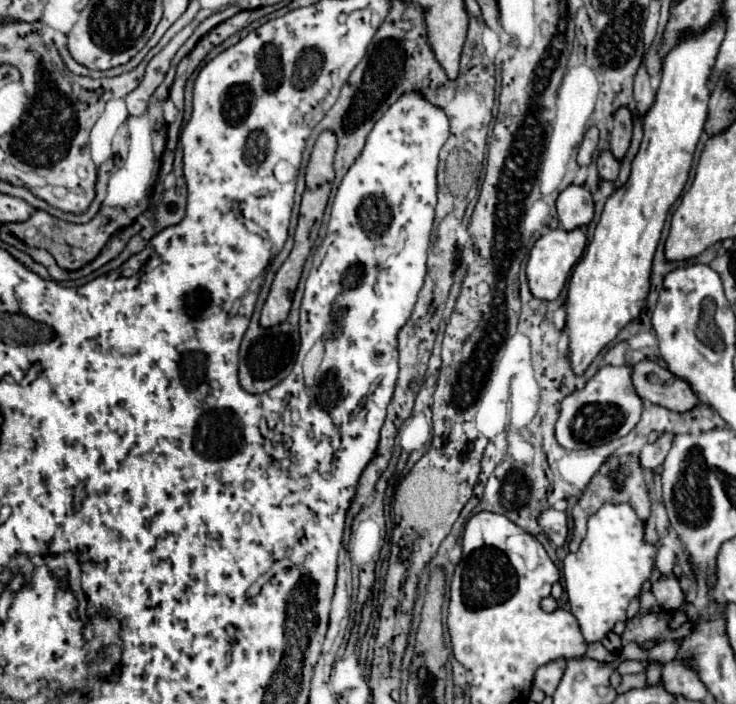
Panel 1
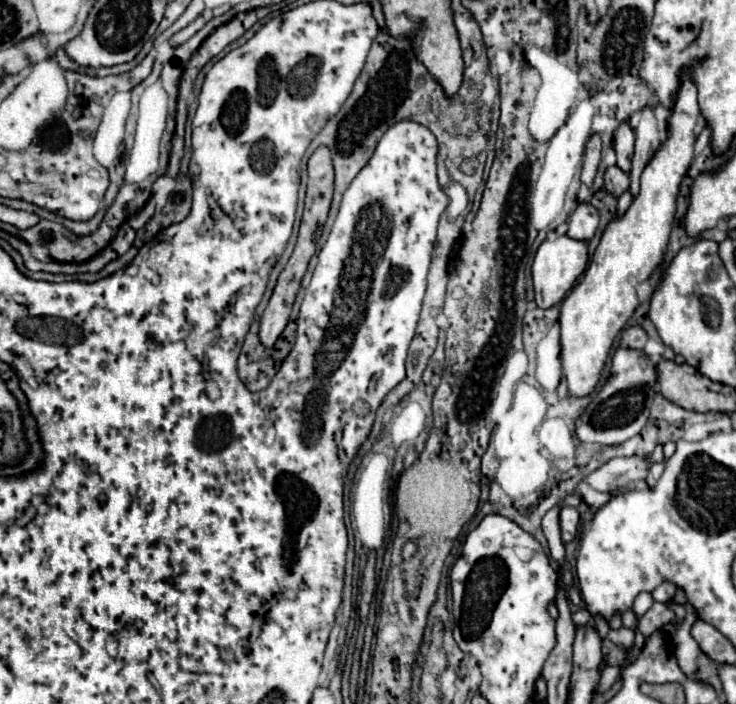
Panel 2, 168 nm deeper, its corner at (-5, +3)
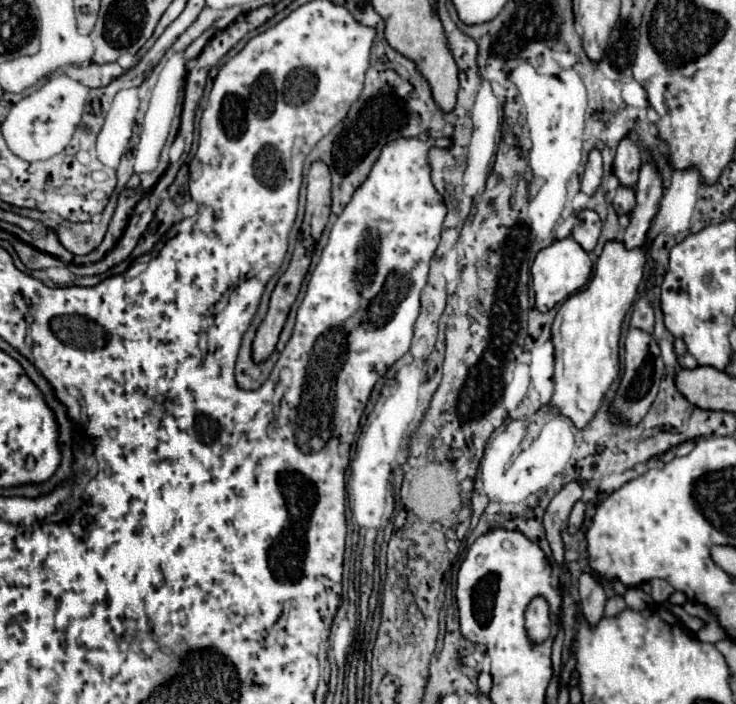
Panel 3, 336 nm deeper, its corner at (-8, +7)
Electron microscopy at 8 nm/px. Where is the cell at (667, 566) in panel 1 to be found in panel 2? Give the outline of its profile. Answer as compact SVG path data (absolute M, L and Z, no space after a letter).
M664 581L662 585L658 585L658 587L652 591L652 597L654 597L654 601L664 603L664 601L672 599L674 593L676 593L676 585L674 585L672 581Z

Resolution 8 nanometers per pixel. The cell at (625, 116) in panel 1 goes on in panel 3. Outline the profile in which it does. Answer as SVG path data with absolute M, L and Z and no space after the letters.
M625 137L617 147L617 155L615 155L615 163L613 163L615 177L619 179L619 183L623 187L633 189L639 181L641 165L643 165L643 153L641 153L639 145L633 143L629 137Z

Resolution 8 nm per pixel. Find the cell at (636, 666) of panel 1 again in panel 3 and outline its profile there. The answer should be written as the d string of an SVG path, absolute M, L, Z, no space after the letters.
M613 595L611 599L607 599L607 605L605 605L605 615L607 615L607 617L613 617L613 615L621 613L621 609L625 609L625 601L623 601L623 597Z

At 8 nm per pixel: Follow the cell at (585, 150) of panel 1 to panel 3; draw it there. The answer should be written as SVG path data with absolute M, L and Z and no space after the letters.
M593 149L589 153L587 165L585 165L585 173L583 173L583 179L581 179L581 191L585 195L593 195L597 191L597 187L601 185L601 177L603 177L601 153L597 149Z

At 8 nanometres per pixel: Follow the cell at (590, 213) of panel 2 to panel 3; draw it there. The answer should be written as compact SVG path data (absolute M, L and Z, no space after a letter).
M581 211L575 219L575 229L573 229L573 239L587 251L591 253L597 245L601 233L601 219L595 211Z

